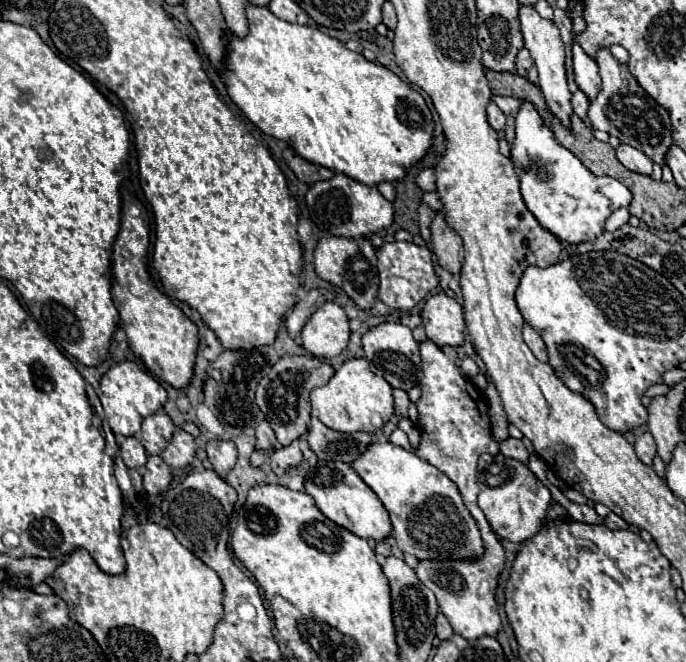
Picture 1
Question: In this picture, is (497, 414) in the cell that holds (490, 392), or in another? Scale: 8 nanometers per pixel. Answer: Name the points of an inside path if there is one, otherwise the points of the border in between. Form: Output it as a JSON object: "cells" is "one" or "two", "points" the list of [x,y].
{"cells":"one","points":[[494,403]]}

